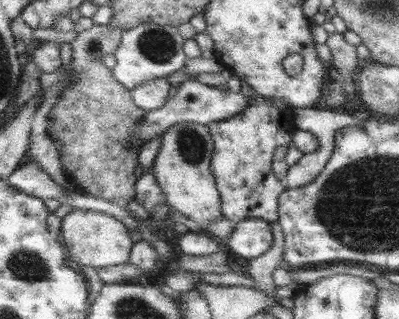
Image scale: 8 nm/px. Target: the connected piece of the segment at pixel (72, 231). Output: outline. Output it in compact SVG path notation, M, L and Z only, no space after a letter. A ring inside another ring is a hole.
M73 209L62 217L62 236L65 238L67 256L73 261L96 270L130 262L136 242L129 236L126 224L104 212L89 209Z

